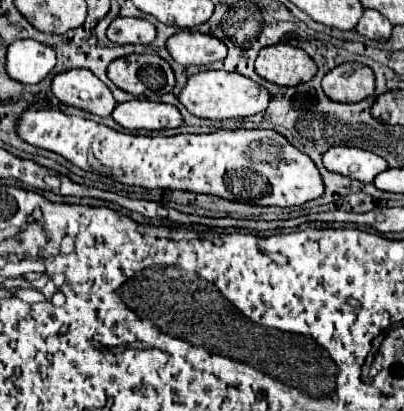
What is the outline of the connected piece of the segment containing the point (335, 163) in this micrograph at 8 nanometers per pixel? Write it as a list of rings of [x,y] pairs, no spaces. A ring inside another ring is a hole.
[[[333,146],[323,154],[323,164],[327,170],[361,180],[361,182],[373,182],[377,174],[387,170],[387,162],[363,148],[349,148],[349,146]]]

